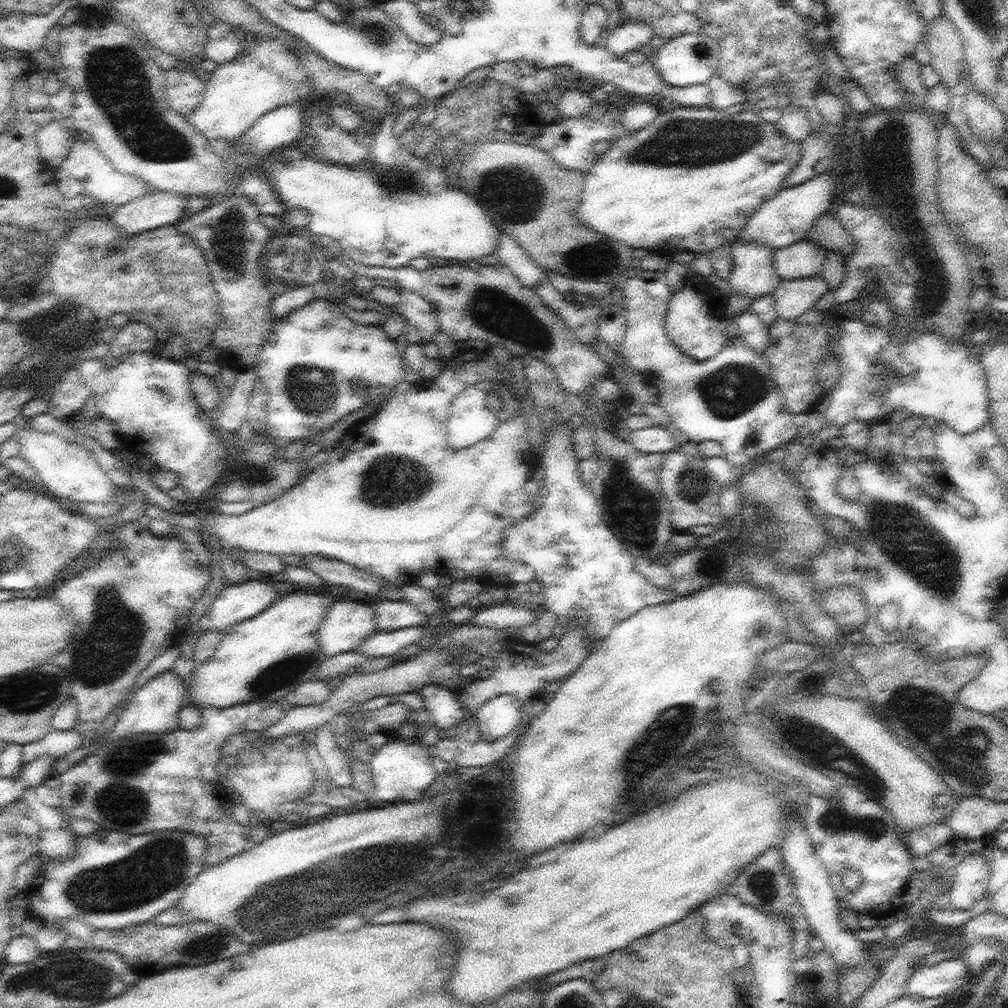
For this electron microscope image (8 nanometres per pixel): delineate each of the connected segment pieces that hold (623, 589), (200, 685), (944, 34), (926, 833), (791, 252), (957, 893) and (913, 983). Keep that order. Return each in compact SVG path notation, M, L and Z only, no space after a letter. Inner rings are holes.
M569 420L555 422L546 432L545 453L540 462L544 463L544 477L540 484L544 492L538 495L535 511L522 522L512 525L502 541L502 552L514 562L523 562L535 572L535 578L543 586L540 600L546 610L557 614L558 623L566 627L574 623L585 628L585 635L592 640L605 639L606 635L623 620L649 606L672 602L677 598L672 589L652 584L634 564L635 557L607 525L601 506L592 492L592 486L582 481L579 462L573 445L574 425Z
M312 590L294 592L288 596L281 596L269 609L263 610L254 618L232 625L224 632L225 635L215 653L206 662L194 668L190 681L186 682L184 704L198 708L206 708L206 706L228 708L254 700L278 702L284 700L287 693L298 689L298 686L304 682L314 679L316 669L327 658L327 654L322 652L317 629L320 628L321 622L335 601L332 596L316 594Z
M946 12L932 24L928 24L931 65L938 71L941 82L952 88L960 84L965 70L964 43L958 27L946 16Z
M949 820L946 823L922 827L922 829L913 830L906 835L906 843L915 858L927 856L933 850L945 845L953 837L953 830Z
M800 240L774 252L772 264L780 280L798 280L821 273L828 250L816 242Z
M976 851L967 854L955 868L950 904L954 910L968 910L987 895L991 864Z
M964 958L944 960L934 966L919 966L908 979L904 995L917 999L936 998L948 994L969 981Z

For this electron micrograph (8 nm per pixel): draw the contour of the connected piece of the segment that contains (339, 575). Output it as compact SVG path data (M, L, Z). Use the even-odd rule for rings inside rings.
M315 554L304 555L301 560L303 567L312 570L328 584L350 586L354 590L366 592L368 596L372 596L370 601L382 598L379 592L384 586L392 587L387 580L383 580L377 574L364 572L344 561Z

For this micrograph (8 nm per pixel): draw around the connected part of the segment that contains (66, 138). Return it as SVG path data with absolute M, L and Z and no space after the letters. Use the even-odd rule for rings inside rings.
M53 120L43 126L37 134L39 155L53 169L60 167L74 144L76 133L73 128L64 127L61 121Z

